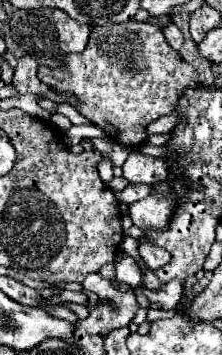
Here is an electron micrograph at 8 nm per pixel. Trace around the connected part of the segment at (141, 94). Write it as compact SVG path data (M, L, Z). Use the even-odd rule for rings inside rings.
M135 19L121 23L121 25L103 25L103 27L95 27L91 31L87 49L83 53L71 53L65 61L63 67L59 69L49 69L45 65L39 67L39 79L49 85L51 89L57 91L71 91L79 97L79 107L77 111L81 115L85 115L93 125L105 129L113 141L131 147L131 145L139 145L147 135L145 135L145 127L155 121L161 115L169 115L173 111L173 107L177 105L177 97L183 93L183 89L187 85L195 87L197 81L197 73L195 69L185 63L175 49L169 47L169 43L165 41L161 27L153 25L153 23L139 23Z

